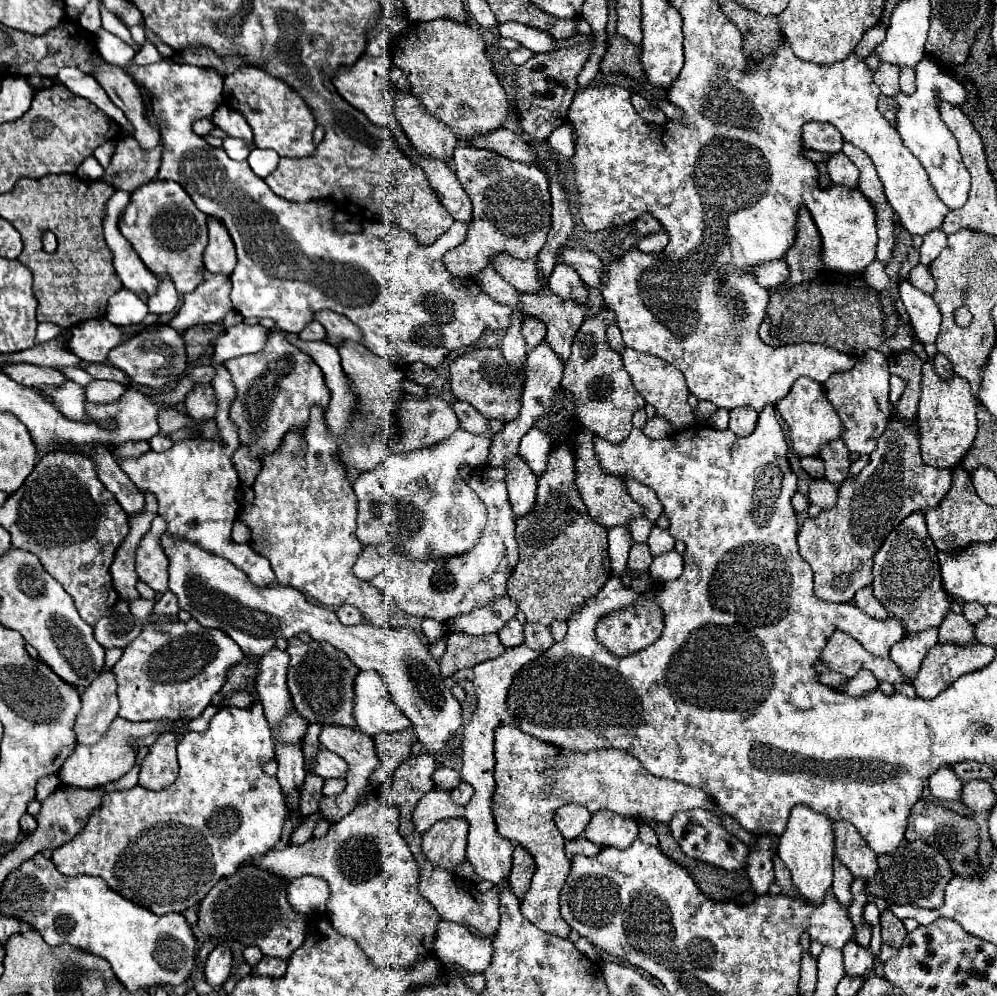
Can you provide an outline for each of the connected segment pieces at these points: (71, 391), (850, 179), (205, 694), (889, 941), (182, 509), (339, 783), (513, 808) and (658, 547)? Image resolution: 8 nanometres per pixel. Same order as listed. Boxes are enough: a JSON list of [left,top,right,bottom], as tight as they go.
[[41,382,85,420],[827,152,859,188],[113,599,243,722],[879,908,907,962],[119,324,275,588],[323,778,347,796],[491,726,756,938],[649,526,675,558]]

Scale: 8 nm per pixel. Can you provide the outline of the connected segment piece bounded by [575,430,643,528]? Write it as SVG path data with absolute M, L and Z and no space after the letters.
M581 430L579 440L577 440L577 454L575 454L575 470L577 470L577 478L575 484L579 488L579 494L589 510L589 516L603 528L613 528L613 526L625 526L631 518L643 514L643 508L633 502L633 498L627 492L627 486L621 478L611 476L607 472L601 470L595 454L593 454L593 432L591 430Z

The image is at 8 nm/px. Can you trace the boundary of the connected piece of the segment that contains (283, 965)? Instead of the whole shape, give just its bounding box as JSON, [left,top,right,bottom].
[251,958,287,978]

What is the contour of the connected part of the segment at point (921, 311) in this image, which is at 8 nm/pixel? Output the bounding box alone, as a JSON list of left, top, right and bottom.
[899,281,941,344]

